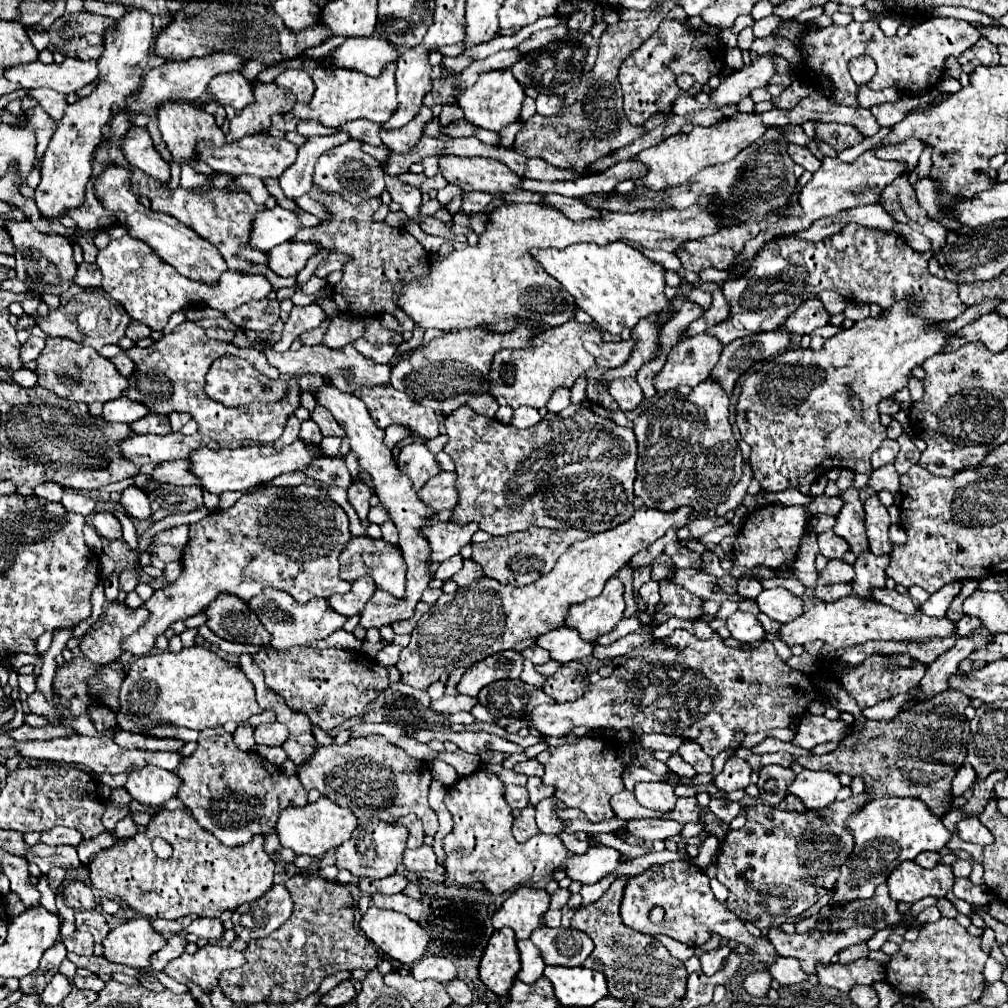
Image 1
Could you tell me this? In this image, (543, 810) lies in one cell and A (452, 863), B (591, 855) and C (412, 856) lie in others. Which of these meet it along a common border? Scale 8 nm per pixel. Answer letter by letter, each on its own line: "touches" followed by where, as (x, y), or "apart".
A: touches (549, 833)
B: apart
C: apart

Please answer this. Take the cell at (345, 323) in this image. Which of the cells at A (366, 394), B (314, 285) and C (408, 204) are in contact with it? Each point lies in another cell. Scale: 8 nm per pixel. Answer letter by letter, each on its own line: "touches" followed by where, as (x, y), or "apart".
A: apart
B: apart
C: apart

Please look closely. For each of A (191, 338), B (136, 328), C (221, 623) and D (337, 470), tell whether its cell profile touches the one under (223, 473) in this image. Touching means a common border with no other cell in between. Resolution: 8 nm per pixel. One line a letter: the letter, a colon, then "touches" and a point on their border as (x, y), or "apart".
A: touches (244, 445)
B: apart
C: apart
D: touches (312, 461)

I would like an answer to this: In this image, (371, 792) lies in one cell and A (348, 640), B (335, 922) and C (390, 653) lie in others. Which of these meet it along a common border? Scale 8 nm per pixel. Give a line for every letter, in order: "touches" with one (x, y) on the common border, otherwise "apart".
A: apart
B: apart
C: apart

